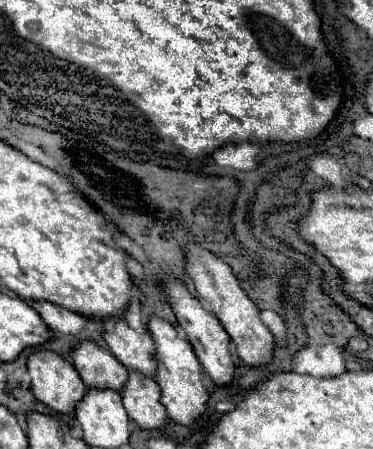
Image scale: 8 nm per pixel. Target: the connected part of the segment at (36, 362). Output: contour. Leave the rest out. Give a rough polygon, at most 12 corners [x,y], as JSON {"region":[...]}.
{"region":[[55,351],[27,357],[31,391],[55,413],[73,413],[87,385]]}

